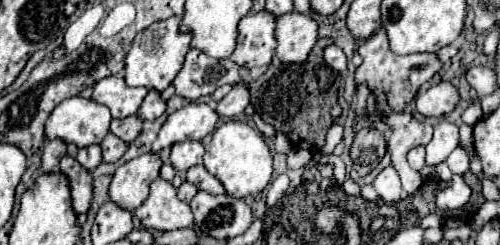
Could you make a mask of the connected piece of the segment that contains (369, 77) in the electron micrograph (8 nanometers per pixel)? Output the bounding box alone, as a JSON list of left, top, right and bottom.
[354,28,442,116]

